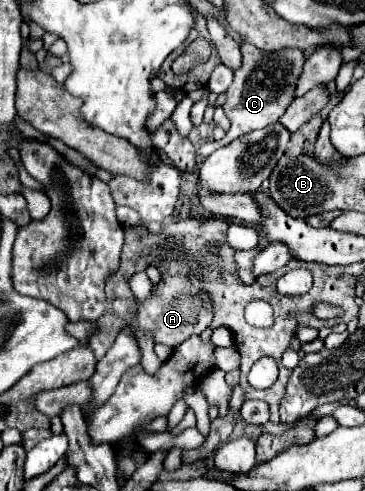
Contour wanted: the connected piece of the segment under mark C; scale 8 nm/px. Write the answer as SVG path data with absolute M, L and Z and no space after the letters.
M242 44L242 66L234 72L234 82L226 92L226 104L222 106L228 120L230 130L220 142L206 142L198 146L198 156L206 158L212 150L230 144L242 134L266 128L274 124L288 104L294 100L294 86L304 66L304 54L300 50L282 50L282 52L264 52L252 44Z

